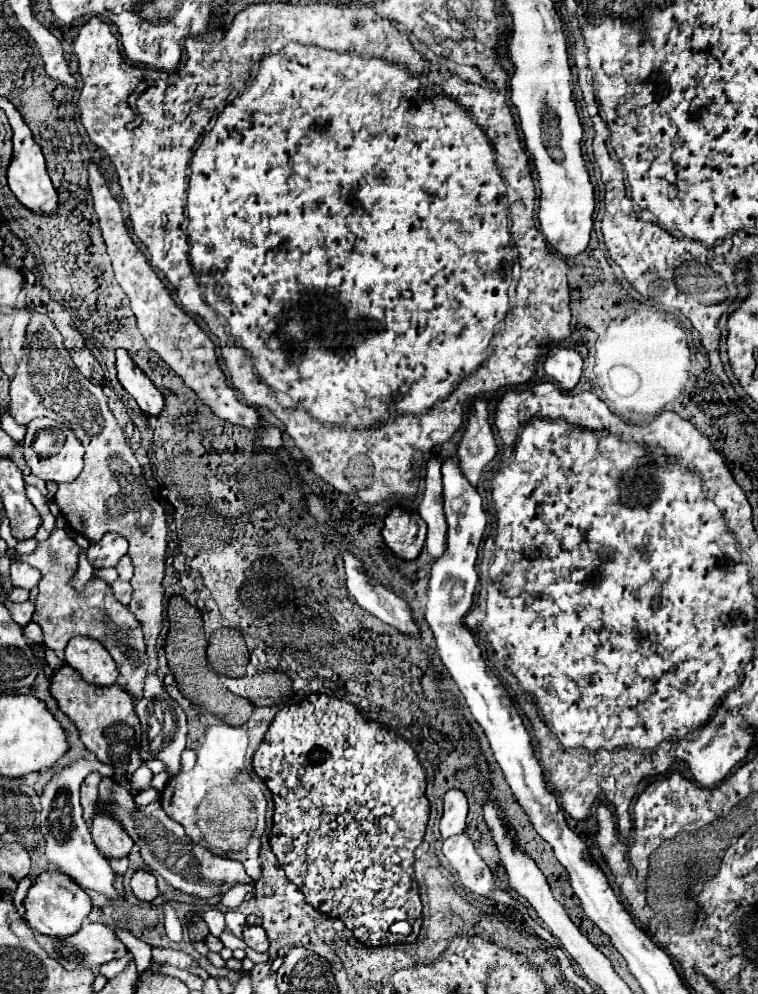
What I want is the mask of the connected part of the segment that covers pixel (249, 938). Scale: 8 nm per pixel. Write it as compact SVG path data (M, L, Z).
M246 925L244 927L244 941L250 949L254 949L258 953L268 951L268 937L260 925Z

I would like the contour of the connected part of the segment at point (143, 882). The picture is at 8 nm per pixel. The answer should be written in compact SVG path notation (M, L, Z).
M138 871L132 875L132 881L130 881L130 887L134 891L134 895L142 901L150 901L158 889L154 887L154 875L152 873L144 873L144 871Z

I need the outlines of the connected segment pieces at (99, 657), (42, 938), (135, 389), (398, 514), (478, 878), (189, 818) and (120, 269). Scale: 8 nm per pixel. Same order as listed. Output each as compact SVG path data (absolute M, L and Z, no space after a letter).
M76 635L70 639L66 647L66 663L74 667L86 683L96 687L114 685L118 677L118 669L110 659L110 653L102 647L102 643Z
M84 921L80 931L70 935L70 937L62 937L62 939L54 939L54 937L48 937L48 935L42 935L38 931L34 931L34 937L38 941L38 945L48 953L52 955L64 969L80 969L80 967L90 967L90 969L96 969L100 967L102 963L106 961L112 961L112 959L120 959L128 953L128 947L116 937L116 933L106 927L106 925L100 925L100 923L92 923L92 921Z
M124 349L116 351L116 371L118 371L118 381L136 399L136 403L142 409L142 413L146 413L148 417L158 417L164 411L164 407L166 407L164 395L134 365L134 361L130 359L130 355Z
M392 509L384 519L384 543L390 551L402 561L418 559L424 539L426 539L426 523L418 513L408 513L402 509Z
M466 835L446 839L442 845L442 853L456 869L460 881L468 885L472 883L472 889L476 889L476 893L486 893L488 889L496 887L492 879L492 871L476 853L472 841Z
M212 725L212 727L208 727L204 745L196 751L198 761L196 761L194 769L190 773L178 773L178 775L170 777L164 791L160 793L160 805L170 817L174 817L174 821L178 821L184 827L184 831L190 831L188 837L196 845L210 847L210 843L206 843L206 839L202 839L202 831L198 831L198 819L194 819L194 809L212 787L218 787L218 783L230 783L230 779L238 779L238 783L242 783L242 787L246 787L246 791L250 791L250 795L254 795L254 807L258 807L258 827L254 827L254 839L250 839L250 843L246 843L246 847L242 847L242 851L230 851L230 859L240 861L250 879L260 879L262 877L260 839L262 839L264 827L266 827L264 825L266 797L264 797L260 785L252 779L252 775L248 773L248 769L244 765L246 749L248 749L248 735L242 727L232 727L232 725Z
M90 165L90 191L94 197L94 209L100 221L100 231L102 237L106 241L108 247L108 255L112 259L112 267L116 273L116 281L120 283L120 287L124 289L124 293L130 297L130 307L136 315L138 321L138 329L142 333L142 337L146 339L148 347L152 351L156 351L164 363L168 363L178 375L182 375L184 383L222 419L230 421L230 423L238 423L244 425L248 429L256 429L258 425L258 411L250 405L244 405L236 399L234 389L226 383L224 373L218 367L218 359L216 359L216 347L212 343L212 339L198 327L198 323L186 315L176 301L172 299L170 289L166 289L166 285L158 279L156 271L150 267L150 263L146 261L146 257L140 253L140 249L134 245L134 241L130 239L130 233L124 225L124 217L120 211L118 201L110 195L104 177L98 171L98 165Z

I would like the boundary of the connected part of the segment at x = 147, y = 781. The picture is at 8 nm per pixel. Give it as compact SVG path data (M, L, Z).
M140 765L140 767L134 771L134 775L138 777L138 779L130 781L130 785L132 785L134 789L138 789L138 785L144 787L144 789L148 789L148 787L152 785L152 777L154 777L154 773L152 773L146 765Z

